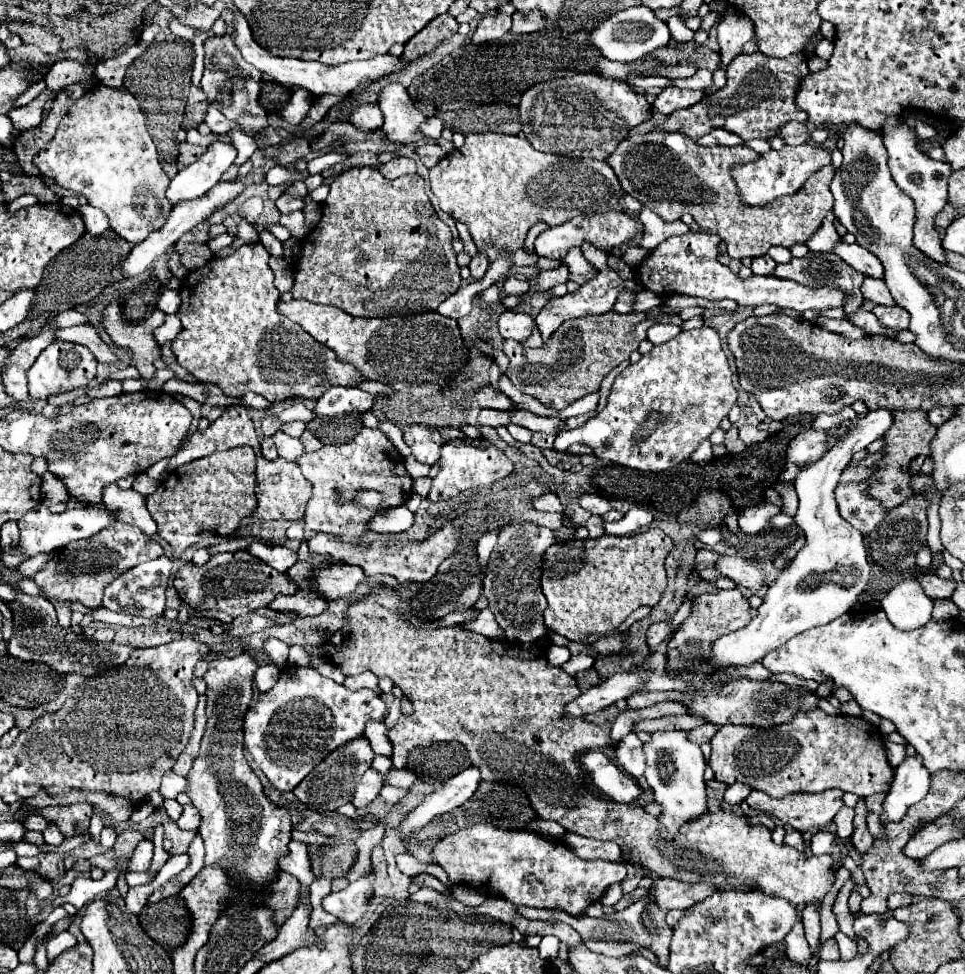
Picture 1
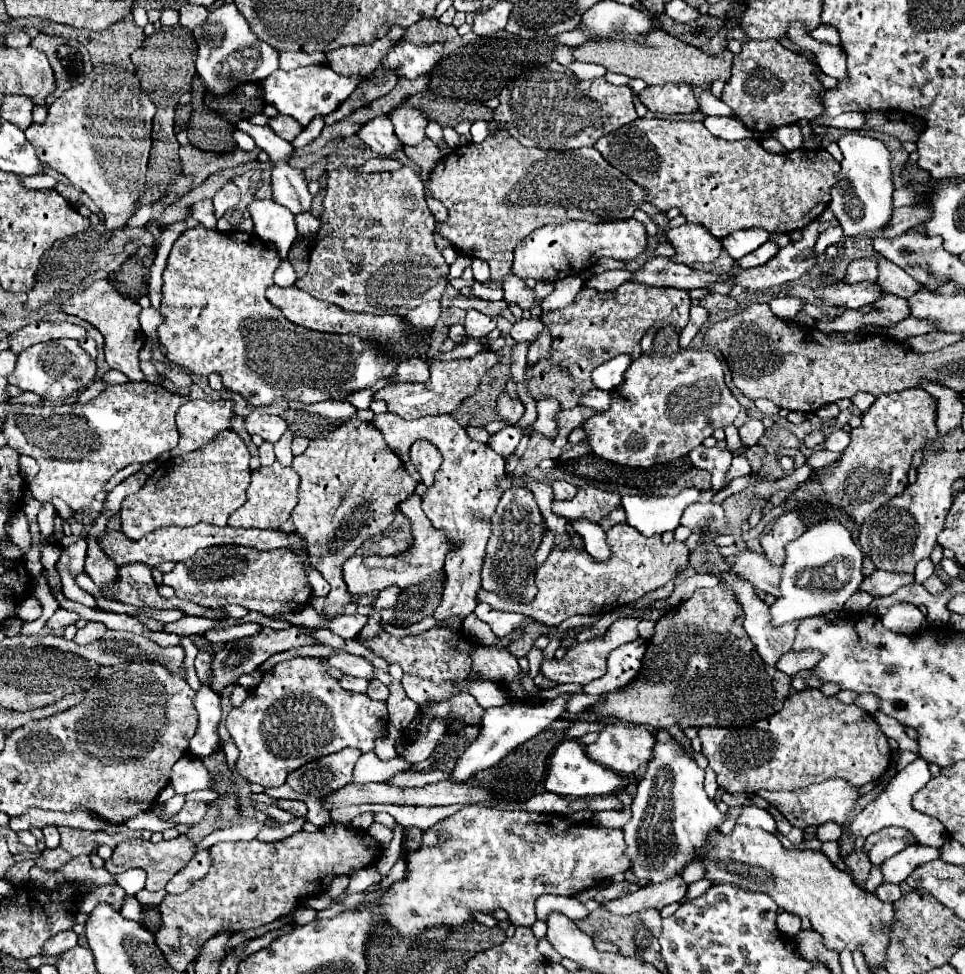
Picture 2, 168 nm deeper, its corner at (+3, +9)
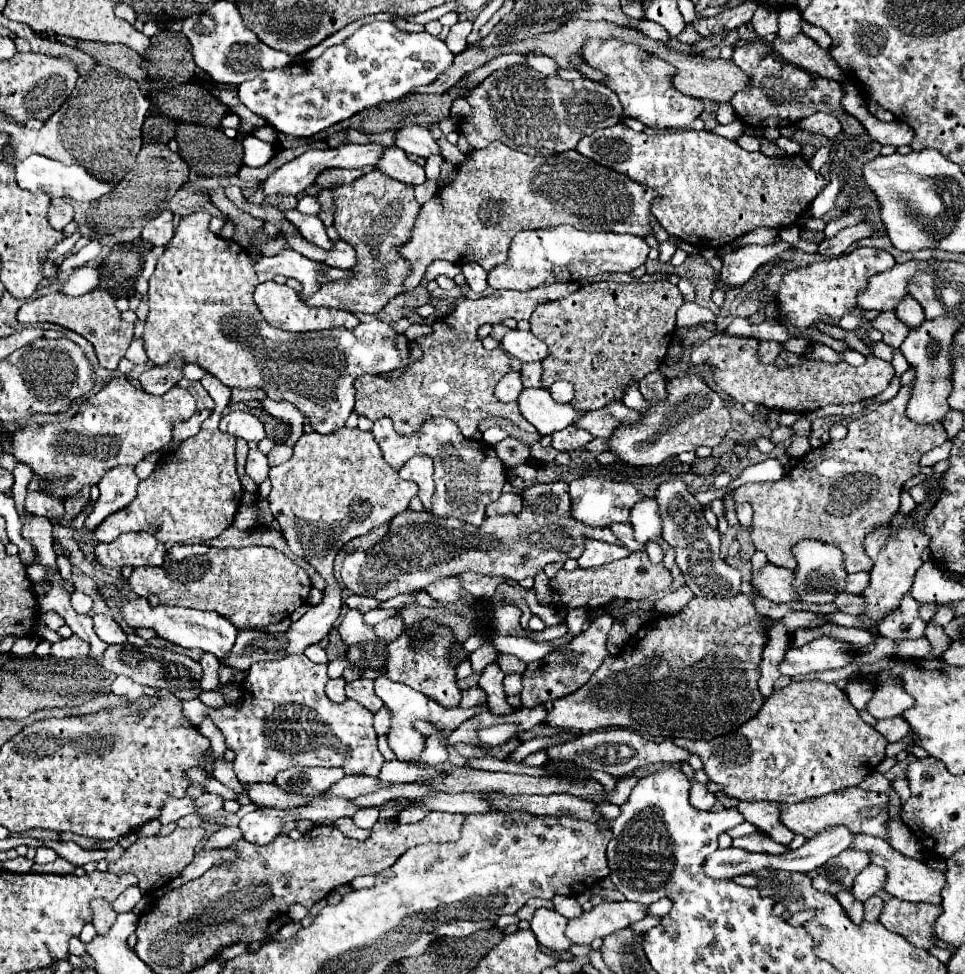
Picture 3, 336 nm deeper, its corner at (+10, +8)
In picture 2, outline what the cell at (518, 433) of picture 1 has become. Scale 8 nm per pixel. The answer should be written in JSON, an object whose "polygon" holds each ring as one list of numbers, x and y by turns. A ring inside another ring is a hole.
{"polygon":[[500,396,496,402,496,412,506,424,518,424,520,418,524,416,524,404,520,400,512,400,510,396]]}

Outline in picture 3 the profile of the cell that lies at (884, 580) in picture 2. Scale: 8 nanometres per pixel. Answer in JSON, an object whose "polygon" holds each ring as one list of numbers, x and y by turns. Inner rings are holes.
{"polygon":[[849,573,847,583,845,583,845,593,859,595,869,583,869,573]]}

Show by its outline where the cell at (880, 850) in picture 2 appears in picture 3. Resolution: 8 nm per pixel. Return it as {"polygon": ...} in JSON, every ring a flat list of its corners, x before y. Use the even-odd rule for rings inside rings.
{"polygon":[[841,851,821,867,819,875,813,877,813,887,817,891,827,891,829,895,837,895,839,891,851,889,855,877,869,865,869,861,869,855,863,851]]}

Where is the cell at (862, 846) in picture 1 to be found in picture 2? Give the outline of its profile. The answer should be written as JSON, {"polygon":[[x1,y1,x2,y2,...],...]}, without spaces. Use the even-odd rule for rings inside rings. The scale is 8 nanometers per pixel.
{"polygon":[[860,848,860,850,854,850,854,852,846,858,846,864,848,864,848,868,852,870,854,882,858,882,858,886,864,886,866,876,868,876,868,872,870,872,870,858,866,858,866,854,862,854,862,848]]}

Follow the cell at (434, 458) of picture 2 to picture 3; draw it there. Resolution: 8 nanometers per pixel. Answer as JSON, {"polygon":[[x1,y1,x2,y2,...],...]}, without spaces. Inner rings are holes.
{"polygon":[[415,455,413,459,409,459,403,465,399,475,403,479,417,483,419,499,421,499,425,511,429,511,431,509,431,497,433,497,433,463,431,463,431,459,425,455]]}

